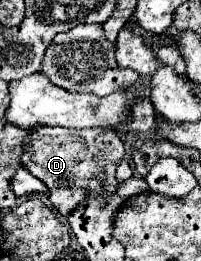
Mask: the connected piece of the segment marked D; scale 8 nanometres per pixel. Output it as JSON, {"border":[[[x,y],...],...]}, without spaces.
{"border":[[[37,126],[23,142],[21,164],[49,188],[49,200],[57,212],[67,216],[85,200],[85,184],[89,178],[105,182],[107,192],[117,190],[115,168],[123,160],[123,136],[115,130],[87,128],[49,128]]]}

